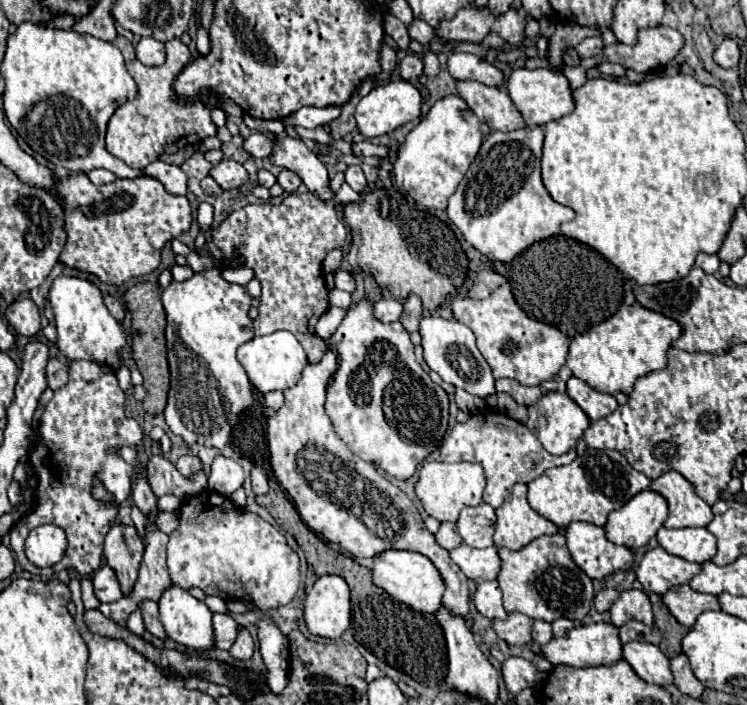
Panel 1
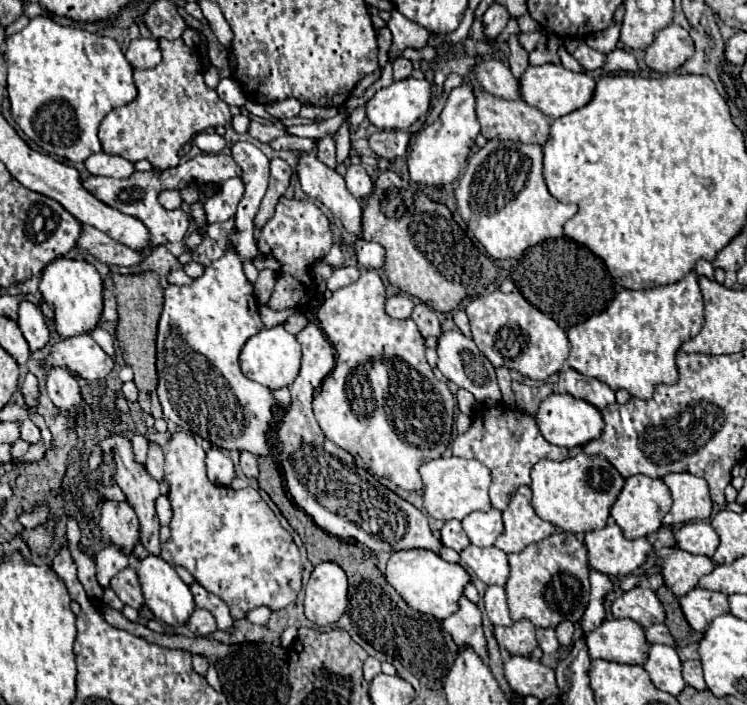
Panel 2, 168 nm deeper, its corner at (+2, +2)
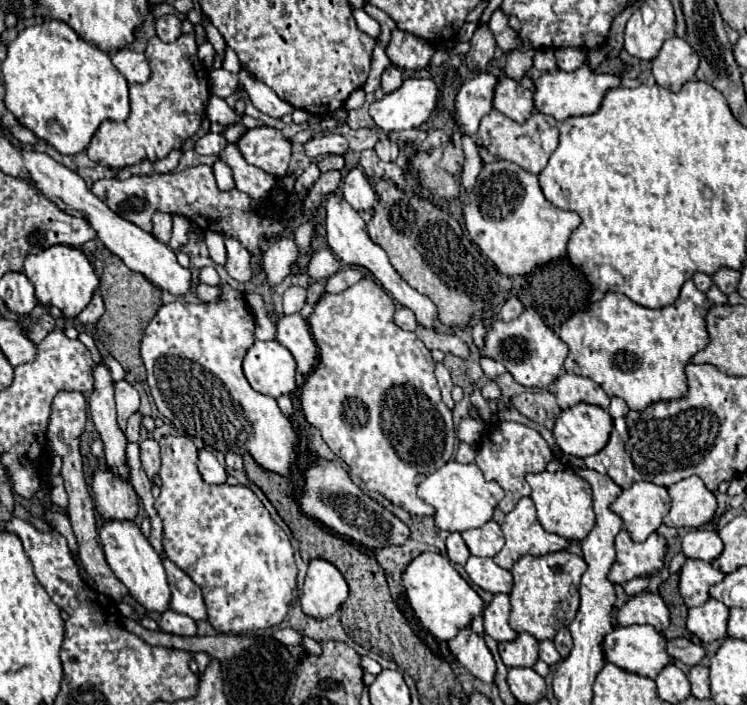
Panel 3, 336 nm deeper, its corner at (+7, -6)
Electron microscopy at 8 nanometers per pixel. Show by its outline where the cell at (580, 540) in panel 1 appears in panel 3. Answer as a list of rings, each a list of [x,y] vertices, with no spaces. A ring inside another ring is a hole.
[[[625,530],[615,538],[617,560],[609,572],[613,584],[625,584],[637,576],[649,576],[663,566],[667,544],[659,534],[651,534],[645,542],[633,542]]]

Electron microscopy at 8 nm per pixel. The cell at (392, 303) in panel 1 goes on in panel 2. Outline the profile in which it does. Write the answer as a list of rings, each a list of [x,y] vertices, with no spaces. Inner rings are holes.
[[[398,294],[398,296],[392,296],[392,298],[386,300],[386,312],[392,318],[406,320],[406,318],[410,318],[412,308],[414,308],[414,302],[406,294]]]

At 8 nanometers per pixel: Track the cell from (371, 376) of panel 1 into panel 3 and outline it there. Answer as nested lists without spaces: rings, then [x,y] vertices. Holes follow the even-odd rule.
[[[363,278],[341,294],[325,294],[315,304],[309,326],[319,348],[319,364],[301,388],[301,408],[305,420],[321,432],[327,446],[349,467],[351,480],[364,494],[381,505],[389,501],[411,514],[431,516],[435,510],[417,496],[417,486],[453,456],[455,428],[451,410],[443,404],[437,388],[431,352],[415,332],[405,332],[393,324],[393,312],[393,300],[373,278]]]

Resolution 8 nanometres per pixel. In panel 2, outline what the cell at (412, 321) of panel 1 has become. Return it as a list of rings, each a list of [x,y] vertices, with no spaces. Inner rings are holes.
[[[418,304],[414,308],[412,320],[418,324],[418,330],[422,332],[424,338],[440,336],[442,334],[442,326],[440,326],[440,320],[438,320],[436,312],[430,306],[426,306],[426,304]]]

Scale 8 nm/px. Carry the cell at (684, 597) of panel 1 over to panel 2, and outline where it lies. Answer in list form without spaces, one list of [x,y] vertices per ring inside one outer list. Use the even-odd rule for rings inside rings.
[[[694,588],[686,596],[682,596],[680,606],[684,610],[688,624],[698,632],[706,632],[708,624],[714,618],[730,612],[726,594],[704,590],[704,588]]]

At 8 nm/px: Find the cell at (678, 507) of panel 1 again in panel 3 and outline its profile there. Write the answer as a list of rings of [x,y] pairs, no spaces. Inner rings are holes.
[[[689,476],[667,490],[671,496],[671,510],[667,514],[667,520],[671,522],[669,526],[701,528],[715,516],[717,500],[705,488],[701,478]]]

